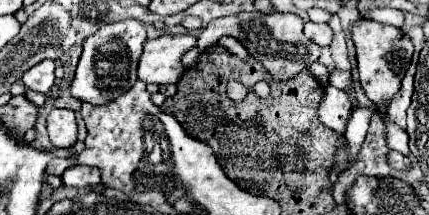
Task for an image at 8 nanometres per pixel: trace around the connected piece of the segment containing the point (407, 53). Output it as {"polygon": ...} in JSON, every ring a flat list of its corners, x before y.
{"polygon":[[360,19,352,27,352,39,356,45,356,59,358,59,358,73,360,73,360,83,362,89,366,91,366,97,376,105,384,125,386,125,386,141,390,149,396,149,404,155,410,155,408,147,408,133,398,127,392,119,388,119,388,107,396,93,400,91,400,83,404,79,404,73,412,61,412,41,396,27,392,25,382,25,372,19]]}

